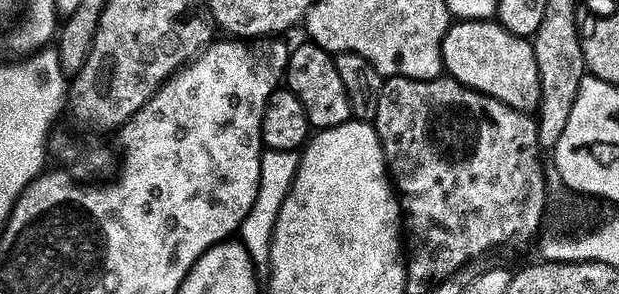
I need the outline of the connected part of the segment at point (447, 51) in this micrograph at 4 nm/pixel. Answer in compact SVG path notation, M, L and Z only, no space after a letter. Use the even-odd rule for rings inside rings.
M457 21L446 32L442 56L447 77L510 108L532 112L540 105L540 73L535 45L514 36L499 21Z

